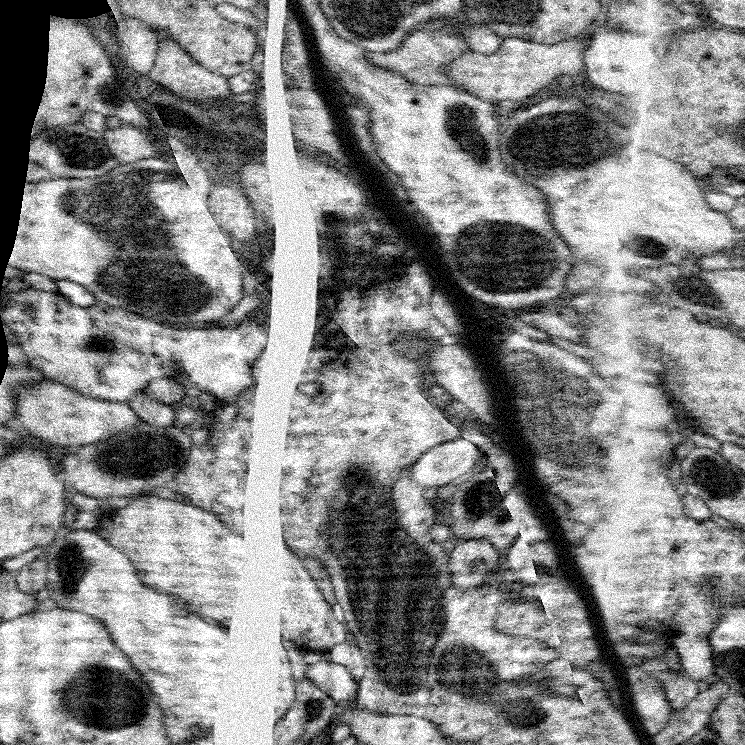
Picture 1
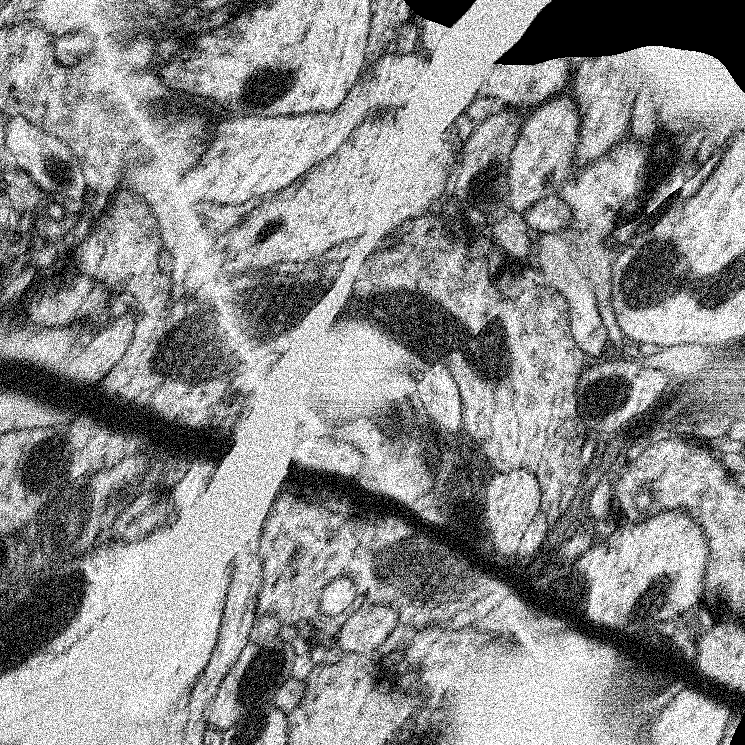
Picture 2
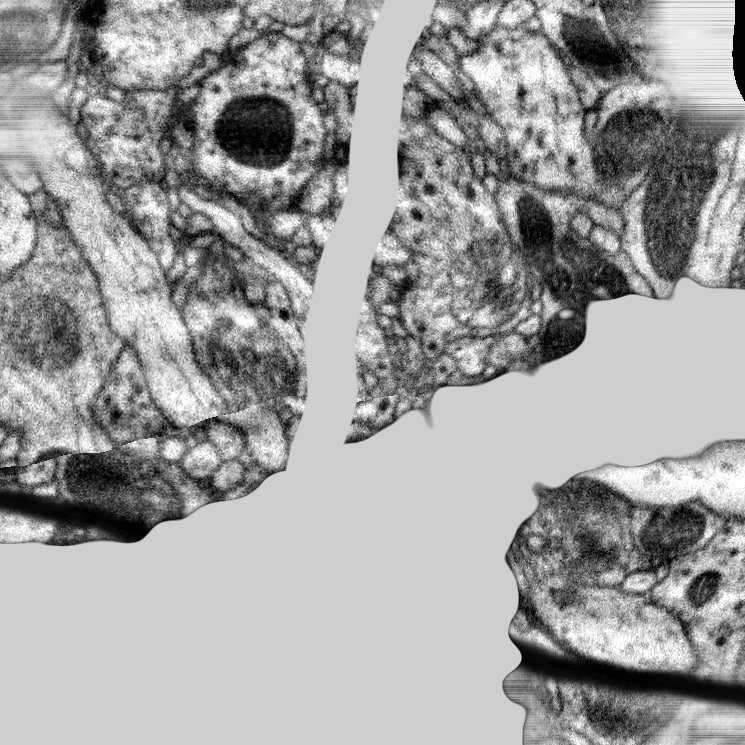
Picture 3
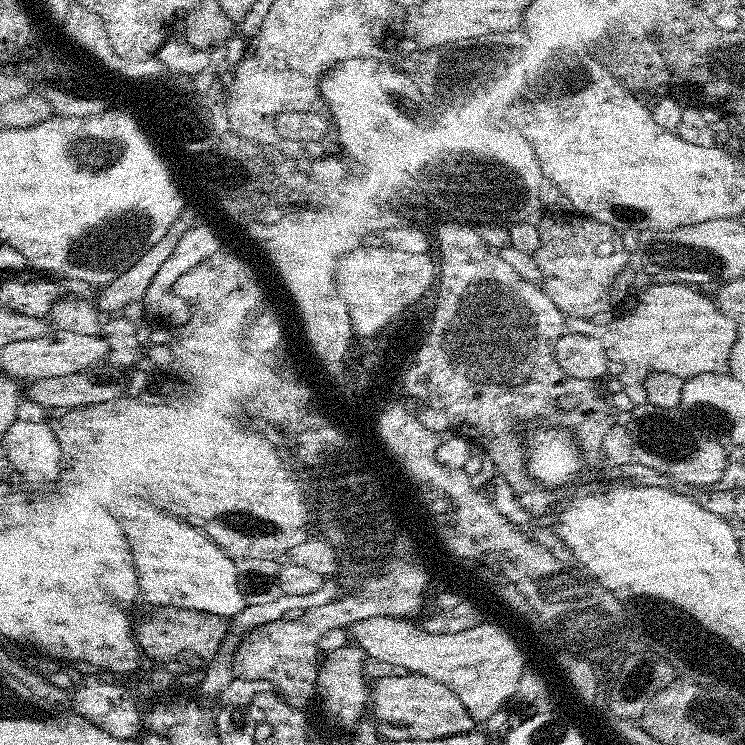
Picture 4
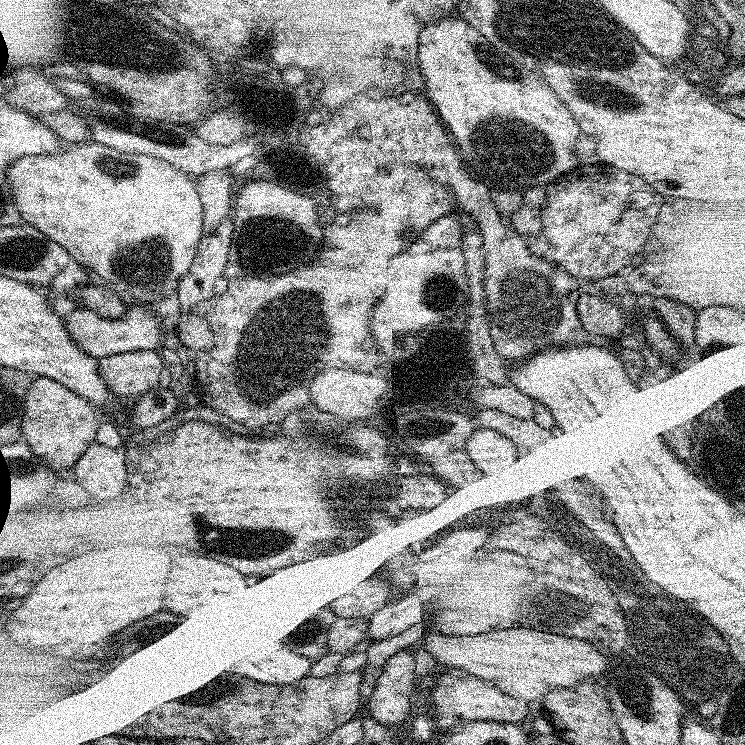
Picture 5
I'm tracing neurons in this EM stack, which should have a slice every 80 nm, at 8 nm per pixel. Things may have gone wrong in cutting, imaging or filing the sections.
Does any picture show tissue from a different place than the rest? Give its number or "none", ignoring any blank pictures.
3

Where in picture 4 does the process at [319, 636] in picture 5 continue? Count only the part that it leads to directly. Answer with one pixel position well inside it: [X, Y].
[256, 576]

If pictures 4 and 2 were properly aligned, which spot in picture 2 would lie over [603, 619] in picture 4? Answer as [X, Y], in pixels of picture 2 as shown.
[69, 539]

